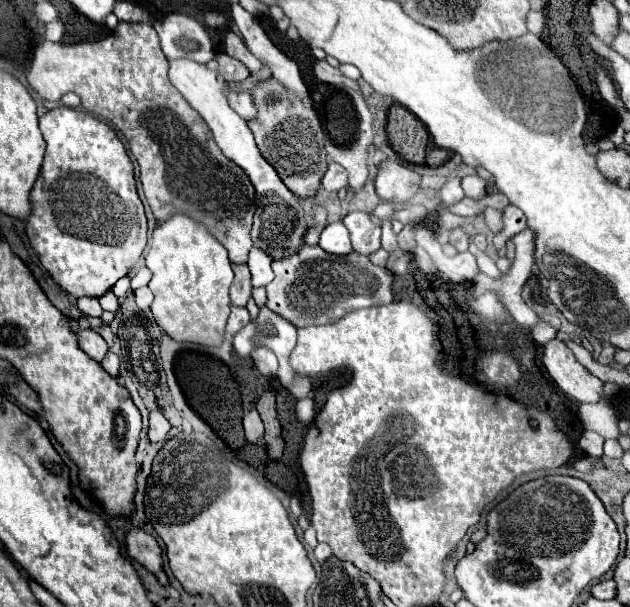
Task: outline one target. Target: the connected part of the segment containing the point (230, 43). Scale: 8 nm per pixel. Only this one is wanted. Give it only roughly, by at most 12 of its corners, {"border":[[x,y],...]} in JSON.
{"border":[[235,32],[225,36],[225,52],[241,60],[251,72],[261,62],[247,50]]}

